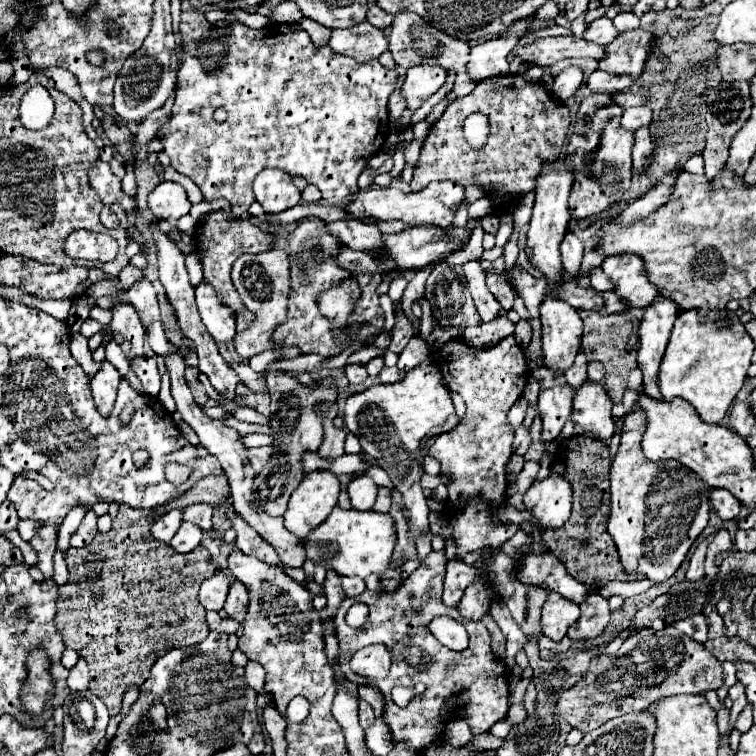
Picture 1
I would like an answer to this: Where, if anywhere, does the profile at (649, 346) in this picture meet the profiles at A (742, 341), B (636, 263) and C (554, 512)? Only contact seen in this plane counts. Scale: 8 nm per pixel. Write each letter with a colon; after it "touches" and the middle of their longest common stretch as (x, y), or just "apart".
A: touches (662, 356)
B: touches (651, 301)
C: apart

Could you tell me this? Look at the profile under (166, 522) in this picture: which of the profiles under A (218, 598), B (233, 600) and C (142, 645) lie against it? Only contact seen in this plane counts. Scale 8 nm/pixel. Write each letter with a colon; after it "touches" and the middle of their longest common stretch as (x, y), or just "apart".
A: apart
B: apart
C: touches (156, 521)

